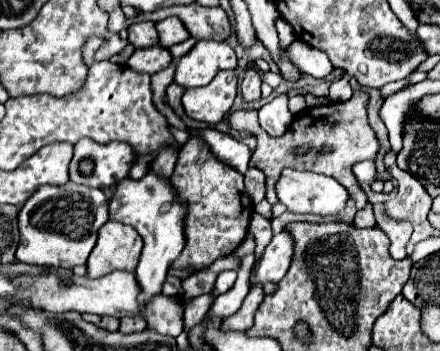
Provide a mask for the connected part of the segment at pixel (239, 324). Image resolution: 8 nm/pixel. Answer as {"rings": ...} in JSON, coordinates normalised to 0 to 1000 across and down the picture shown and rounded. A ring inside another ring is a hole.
{"rings":[[[575,818],[555,852],[552,866],[543,886],[525,903],[511,903],[502,920],[502,937],[534,937],[534,943],[557,943],[575,926],[575,897],[589,875],[589,863],[598,858],[598,818]]]}

